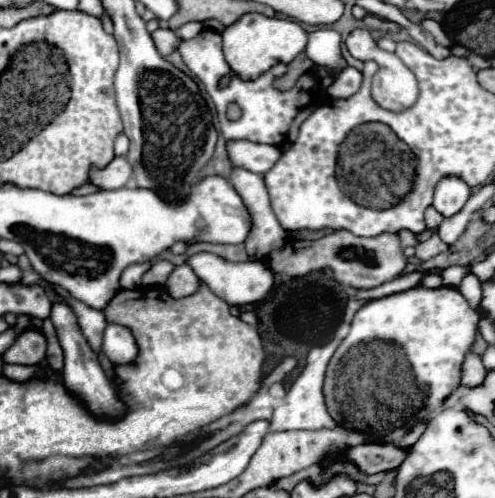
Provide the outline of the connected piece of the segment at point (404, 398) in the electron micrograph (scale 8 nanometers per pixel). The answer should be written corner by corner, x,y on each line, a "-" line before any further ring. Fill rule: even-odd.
415,286
405,292
365,302
351,324
349,334
335,350
325,376
325,402
331,418
355,432
367,434
369,442
381,442
397,428
411,428
431,412
439,410
449,392
461,384
461,362
471,350
477,334
479,312
471,310
459,290
441,286
435,290

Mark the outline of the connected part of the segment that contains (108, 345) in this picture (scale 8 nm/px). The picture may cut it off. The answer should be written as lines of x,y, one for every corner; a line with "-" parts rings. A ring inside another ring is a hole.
107,324
101,350
115,364
129,364
137,356
137,344
133,334
119,324

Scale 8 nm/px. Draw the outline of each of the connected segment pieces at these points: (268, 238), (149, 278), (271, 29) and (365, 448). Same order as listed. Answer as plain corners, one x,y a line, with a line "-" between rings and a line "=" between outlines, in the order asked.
233,168
231,184
247,204
251,212
251,234
245,240
249,256
263,260
271,250
285,244
285,230
279,226
275,214
271,212
265,180
261,174
=
165,260
153,264
151,270
143,274
143,286
163,286
167,276
173,272
173,268
175,266
171,262
165,262
=
245,14
223,32
223,52
231,70
241,78
257,78
277,62
289,64
307,46
307,32
299,22
285,18
267,18
263,14
=
363,444
349,448
343,458
355,462
363,472
375,474
399,468
399,464
407,458
409,448
401,448
395,444

